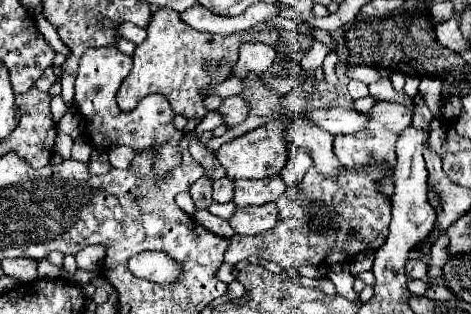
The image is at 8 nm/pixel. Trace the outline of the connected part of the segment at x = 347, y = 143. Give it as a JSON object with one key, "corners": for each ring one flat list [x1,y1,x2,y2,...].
{"corners":[[384,102,376,104,376,118,372,118,372,128,360,130,356,134,334,136,334,154,338,156,340,164,344,164,350,170,354,170,356,166,364,166,364,164,380,164,380,162,388,162,390,166,396,164,394,144,410,122,410,110,404,104,396,104,396,102,390,102,388,110,384,110,384,106,386,106]]}

